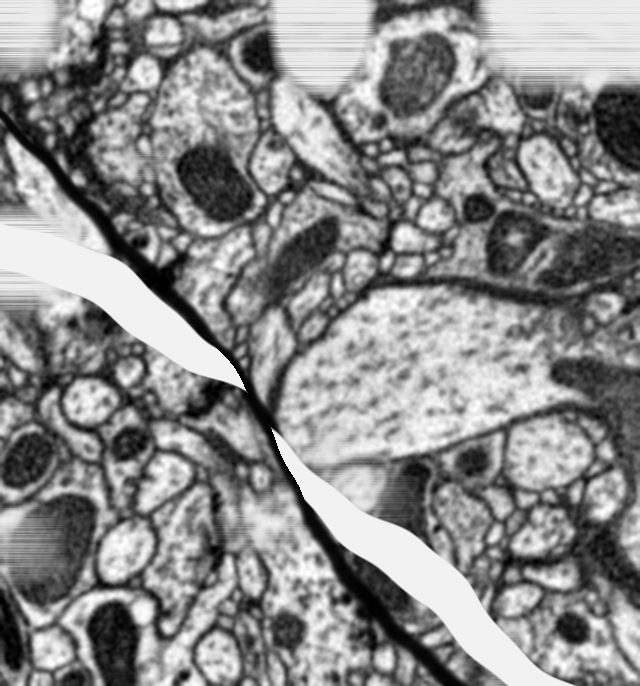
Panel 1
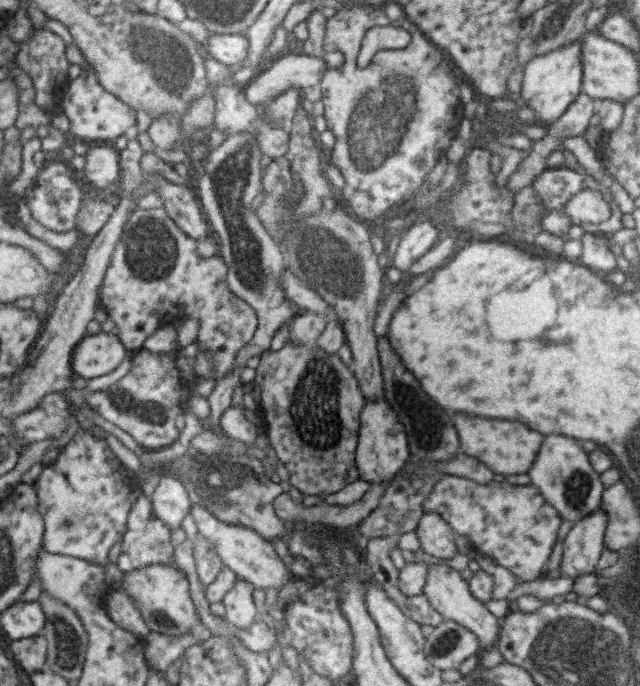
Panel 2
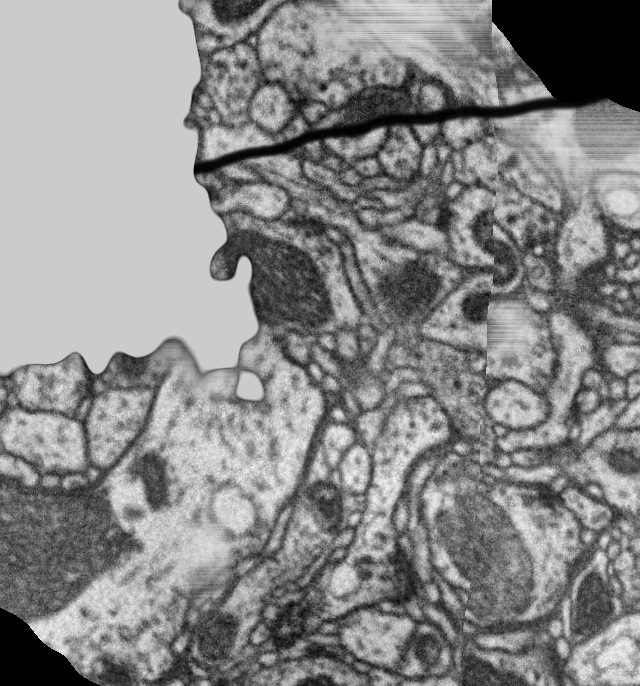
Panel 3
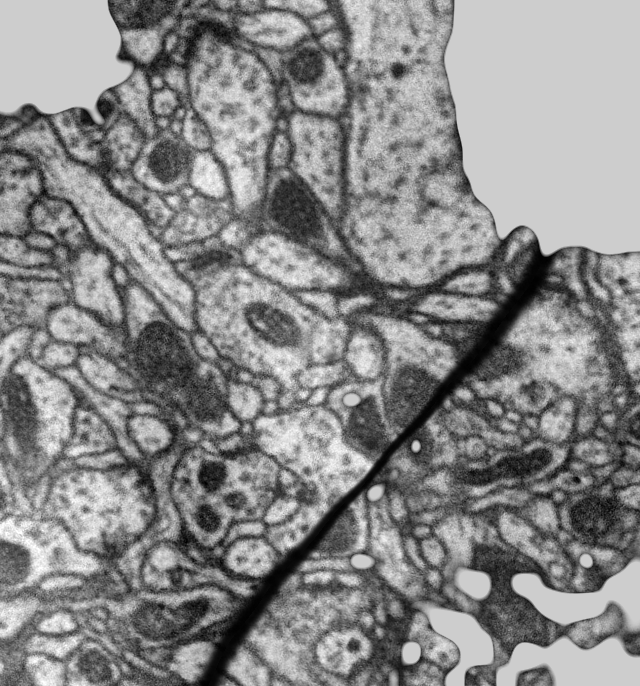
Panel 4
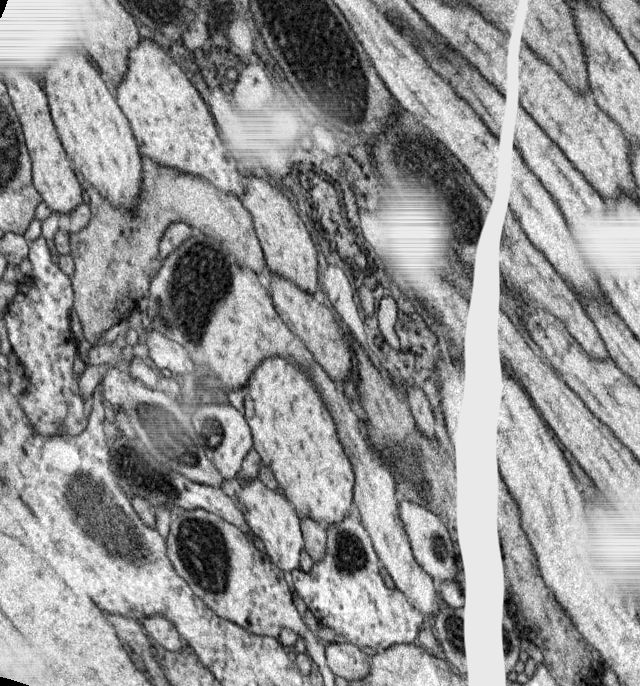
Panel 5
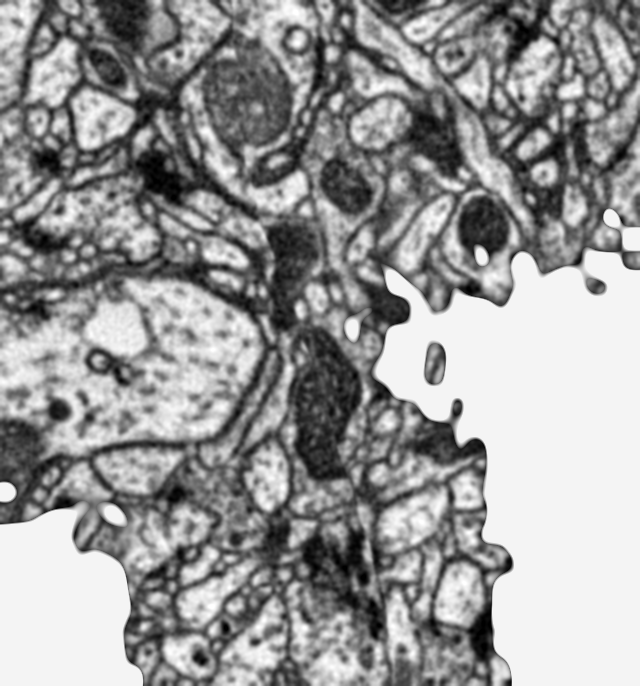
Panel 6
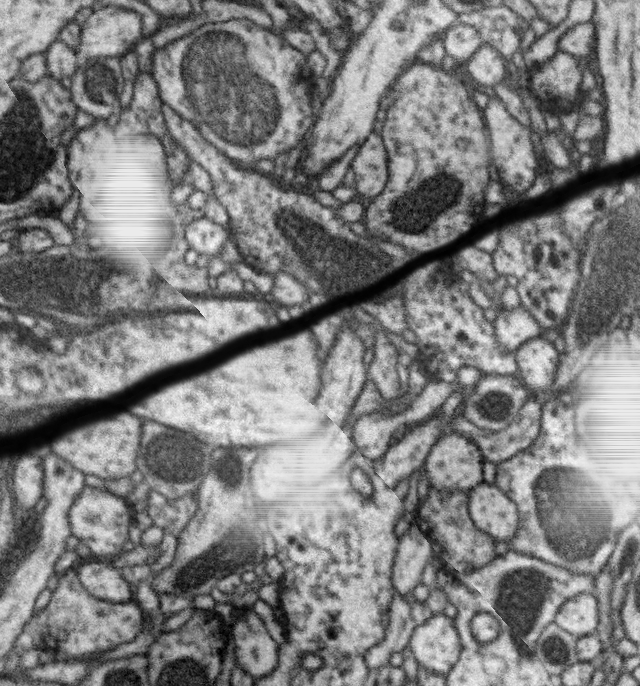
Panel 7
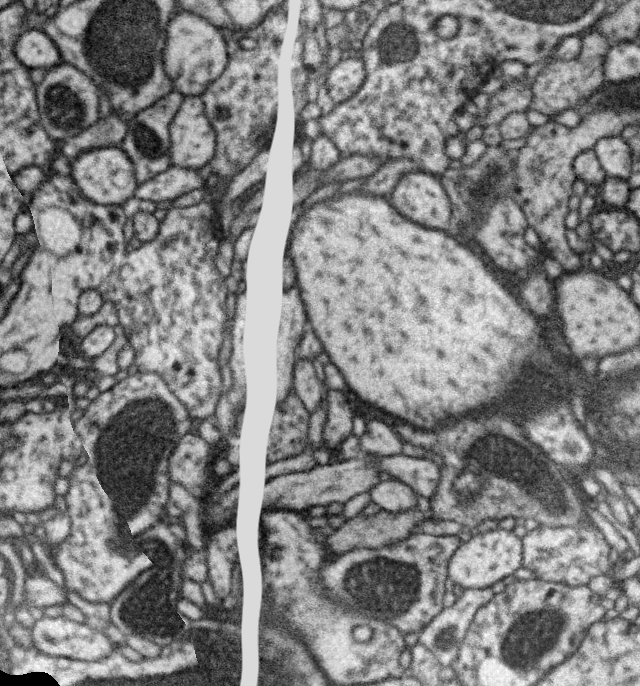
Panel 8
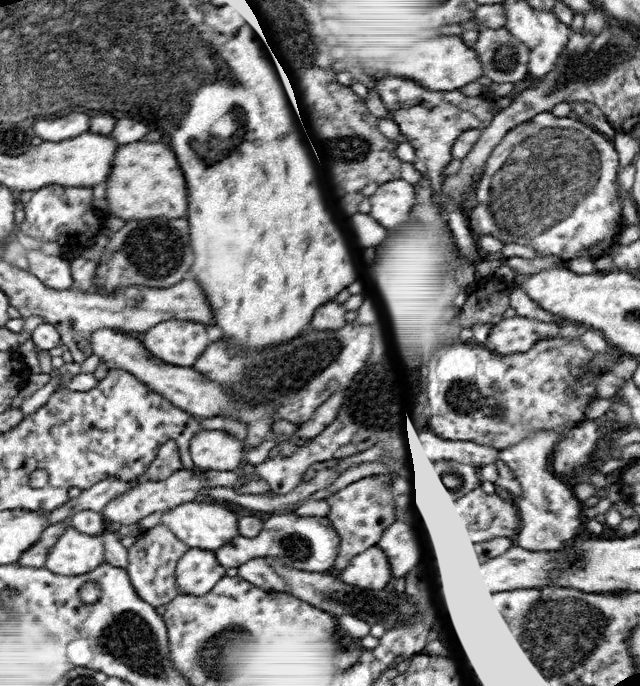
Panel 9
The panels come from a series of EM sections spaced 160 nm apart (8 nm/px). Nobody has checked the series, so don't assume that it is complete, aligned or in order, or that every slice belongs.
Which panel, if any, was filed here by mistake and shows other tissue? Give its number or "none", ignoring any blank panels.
5

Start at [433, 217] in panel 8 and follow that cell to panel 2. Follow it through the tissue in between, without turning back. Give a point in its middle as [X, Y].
[383, 448]

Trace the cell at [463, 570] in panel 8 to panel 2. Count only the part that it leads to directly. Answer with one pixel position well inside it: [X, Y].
[552, 81]

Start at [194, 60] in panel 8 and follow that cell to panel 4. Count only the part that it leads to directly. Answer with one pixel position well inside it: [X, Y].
[152, 435]

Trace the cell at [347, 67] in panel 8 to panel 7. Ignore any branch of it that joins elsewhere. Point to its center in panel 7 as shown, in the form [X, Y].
[414, 550]

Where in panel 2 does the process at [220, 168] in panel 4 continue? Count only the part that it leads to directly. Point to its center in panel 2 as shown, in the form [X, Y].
[437, 538]

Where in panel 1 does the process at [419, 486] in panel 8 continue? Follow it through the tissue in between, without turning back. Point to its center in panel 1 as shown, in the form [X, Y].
[404, 238]

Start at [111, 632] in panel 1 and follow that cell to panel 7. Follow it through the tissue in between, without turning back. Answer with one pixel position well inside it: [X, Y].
[509, 681]

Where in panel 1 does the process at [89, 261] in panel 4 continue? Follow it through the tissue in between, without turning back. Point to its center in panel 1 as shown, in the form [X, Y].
[168, 476]

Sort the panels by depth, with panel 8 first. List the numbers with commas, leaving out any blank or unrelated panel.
8, 1, 7, 9, 3, 6, 2, 4

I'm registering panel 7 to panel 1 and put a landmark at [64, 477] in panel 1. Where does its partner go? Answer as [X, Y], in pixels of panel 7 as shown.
[564, 452]

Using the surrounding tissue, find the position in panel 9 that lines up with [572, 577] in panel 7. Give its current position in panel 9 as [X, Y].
[153, 677]

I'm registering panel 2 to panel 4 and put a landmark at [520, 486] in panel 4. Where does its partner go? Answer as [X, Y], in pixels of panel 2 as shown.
[262, 85]

